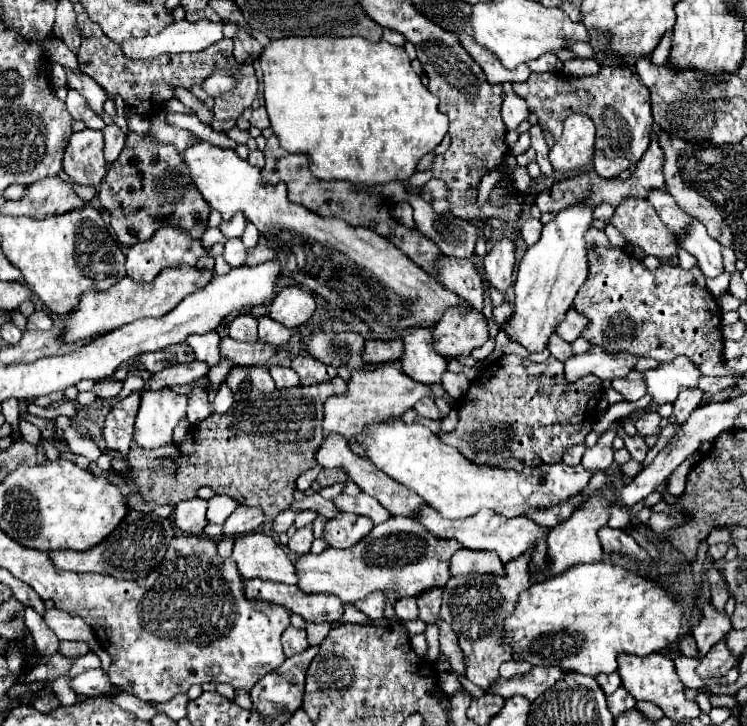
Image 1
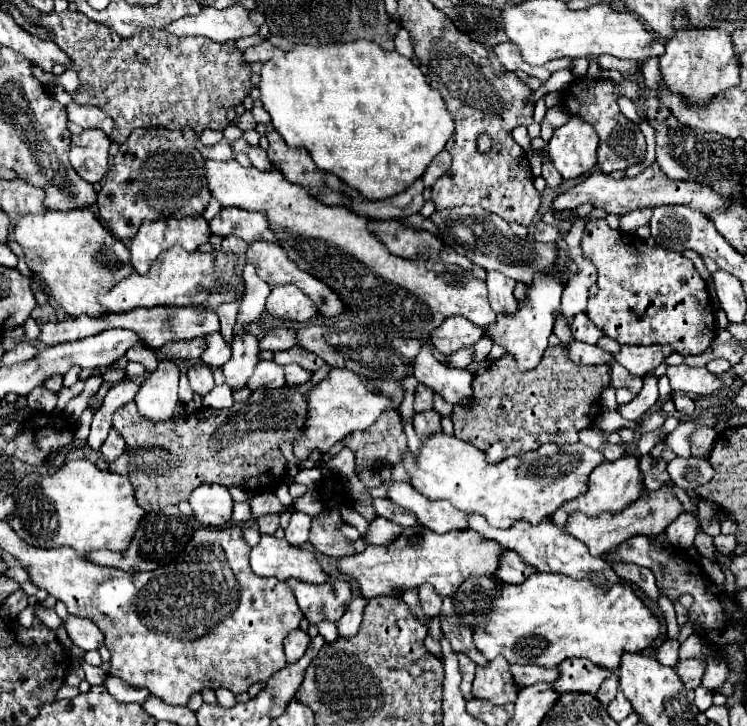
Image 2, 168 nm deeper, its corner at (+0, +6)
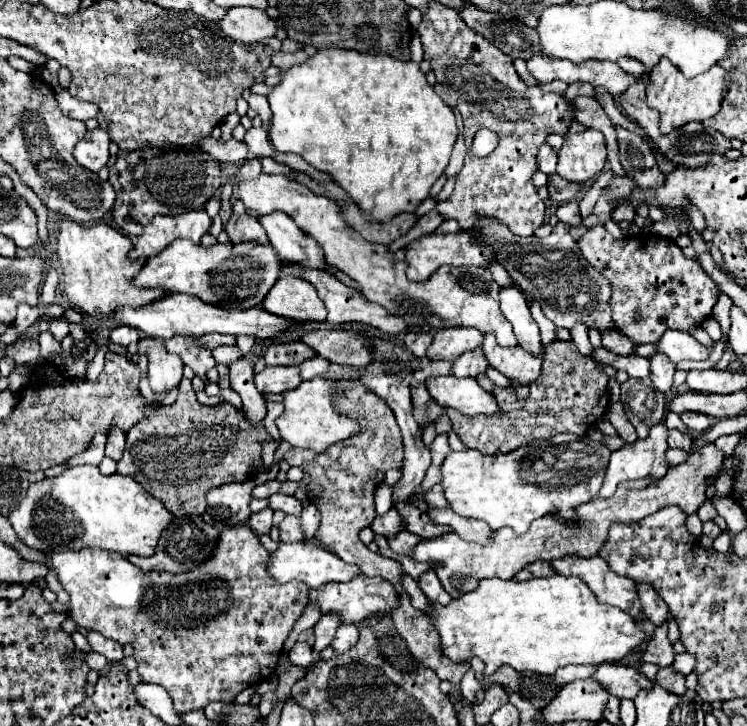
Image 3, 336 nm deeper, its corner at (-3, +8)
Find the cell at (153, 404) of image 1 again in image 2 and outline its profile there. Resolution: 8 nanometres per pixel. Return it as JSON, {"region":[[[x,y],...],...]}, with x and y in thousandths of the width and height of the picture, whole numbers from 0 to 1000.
{"region":[[[214,497],[212,508],[190,528],[182,541],[182,561],[198,580],[225,580],[238,561],[238,503],[233,497]]]}

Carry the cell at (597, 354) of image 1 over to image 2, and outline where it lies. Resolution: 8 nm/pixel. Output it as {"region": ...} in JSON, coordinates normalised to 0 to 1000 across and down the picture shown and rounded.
{"region":[[[830,475],[830,483],[822,489],[822,497],[838,506],[846,517],[865,517],[876,506],[881,506],[892,489],[902,486],[897,478],[859,478],[859,475]]]}

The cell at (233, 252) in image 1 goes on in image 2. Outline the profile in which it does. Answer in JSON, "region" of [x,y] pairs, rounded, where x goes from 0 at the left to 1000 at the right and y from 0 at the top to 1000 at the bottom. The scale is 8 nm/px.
{"region":[[[329,362],[329,368],[327,368],[327,390],[329,390],[329,401],[327,401],[327,415],[321,420],[321,428],[319,428],[319,442],[316,442],[313,459],[327,453],[329,445],[348,439],[348,434],[353,431],[356,409],[361,404],[361,395],[345,382],[337,362]]]}

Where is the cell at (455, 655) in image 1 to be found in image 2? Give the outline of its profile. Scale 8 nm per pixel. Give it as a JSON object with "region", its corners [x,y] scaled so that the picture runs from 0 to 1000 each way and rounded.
{"region":[[[618,897],[610,899],[613,905],[613,913],[616,913],[616,927],[618,927],[618,941],[616,941],[616,949],[621,957],[629,957],[632,952],[632,938],[635,938],[635,921],[637,921],[637,913],[629,910],[629,905]]]}

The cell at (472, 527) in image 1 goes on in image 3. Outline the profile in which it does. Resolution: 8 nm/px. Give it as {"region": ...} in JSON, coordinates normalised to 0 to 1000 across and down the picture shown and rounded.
{"region":[[[764,764],[764,767],[738,773],[738,778],[743,787],[748,787],[748,792],[756,792],[756,795],[767,792],[767,795],[780,798],[802,831],[823,833],[823,836],[839,842],[850,855],[863,853],[861,836],[853,822],[850,800],[823,792],[813,781],[810,770],[805,770],[802,764],[788,767],[788,770]]]}

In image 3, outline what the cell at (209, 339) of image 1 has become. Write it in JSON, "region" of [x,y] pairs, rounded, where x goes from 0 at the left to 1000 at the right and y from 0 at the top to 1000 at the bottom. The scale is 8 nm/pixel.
{"region":[[[290,478],[290,481],[285,481],[285,492],[290,500],[309,503],[315,494],[323,492],[323,483],[320,483],[320,478]]]}

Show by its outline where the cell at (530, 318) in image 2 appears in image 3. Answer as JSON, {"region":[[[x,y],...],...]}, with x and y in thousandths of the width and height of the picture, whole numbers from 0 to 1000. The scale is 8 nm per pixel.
{"region":[[[659,459],[648,463],[645,481],[657,508],[673,514],[679,522],[695,530],[708,530],[724,514],[724,492],[708,489],[695,475],[668,478]]]}

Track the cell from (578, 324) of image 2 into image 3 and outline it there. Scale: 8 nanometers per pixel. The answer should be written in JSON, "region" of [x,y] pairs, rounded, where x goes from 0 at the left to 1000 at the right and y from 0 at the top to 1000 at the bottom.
{"region":[[[810,456],[805,464],[807,464],[807,478],[815,483],[823,483],[829,489],[845,489],[850,483],[850,472],[845,472],[845,467],[839,467],[829,456]]]}

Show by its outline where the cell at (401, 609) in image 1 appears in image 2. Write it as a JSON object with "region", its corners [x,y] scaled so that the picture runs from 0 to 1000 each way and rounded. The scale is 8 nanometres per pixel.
{"region":[[[565,806],[560,825],[562,825],[562,836],[565,836],[570,850],[584,850],[589,844],[592,822],[578,811],[578,806]]]}

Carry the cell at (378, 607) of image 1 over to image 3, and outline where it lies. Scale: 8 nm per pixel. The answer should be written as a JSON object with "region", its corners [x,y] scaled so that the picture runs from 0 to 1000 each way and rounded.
{"region":[[[459,858],[451,872],[448,872],[448,880],[443,883],[443,891],[448,899],[462,899],[467,897],[481,880],[481,869],[475,861],[467,861],[467,858]]]}

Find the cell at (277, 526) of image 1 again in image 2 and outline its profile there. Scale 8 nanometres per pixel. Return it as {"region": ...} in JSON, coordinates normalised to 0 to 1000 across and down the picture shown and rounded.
{"region":[[[353,709],[345,712],[345,729],[348,734],[367,734],[375,726],[375,709]]]}

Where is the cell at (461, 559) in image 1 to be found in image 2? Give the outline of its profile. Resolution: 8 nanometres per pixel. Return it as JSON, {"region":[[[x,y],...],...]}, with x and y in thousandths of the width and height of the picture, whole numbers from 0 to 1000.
{"region":[[[675,759],[669,764],[669,778],[664,784],[664,795],[672,803],[699,803],[715,789],[712,781],[707,781],[688,759]]]}

